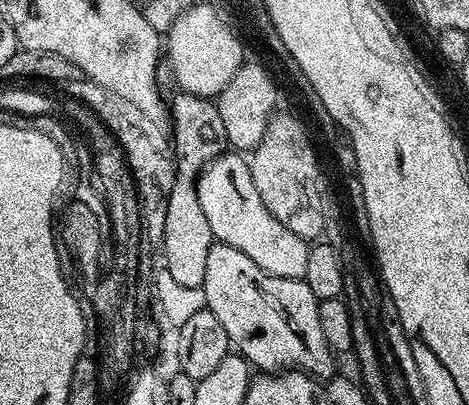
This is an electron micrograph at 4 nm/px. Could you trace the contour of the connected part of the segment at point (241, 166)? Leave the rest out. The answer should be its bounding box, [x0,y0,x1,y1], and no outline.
[195,151,309,281]

